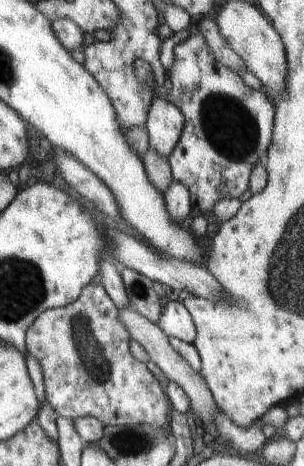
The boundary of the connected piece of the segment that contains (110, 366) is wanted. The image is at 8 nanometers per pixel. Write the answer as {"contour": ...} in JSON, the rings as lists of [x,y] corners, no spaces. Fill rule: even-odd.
{"contour":[[[101,282],[85,286],[81,295],[65,307],[46,309],[30,324],[25,334],[27,352],[36,356],[42,366],[45,400],[60,416],[73,421],[92,417],[103,422],[106,427],[148,425],[170,431],[166,394],[146,364],[130,353],[130,339],[130,333],[119,319],[119,310]]]}

